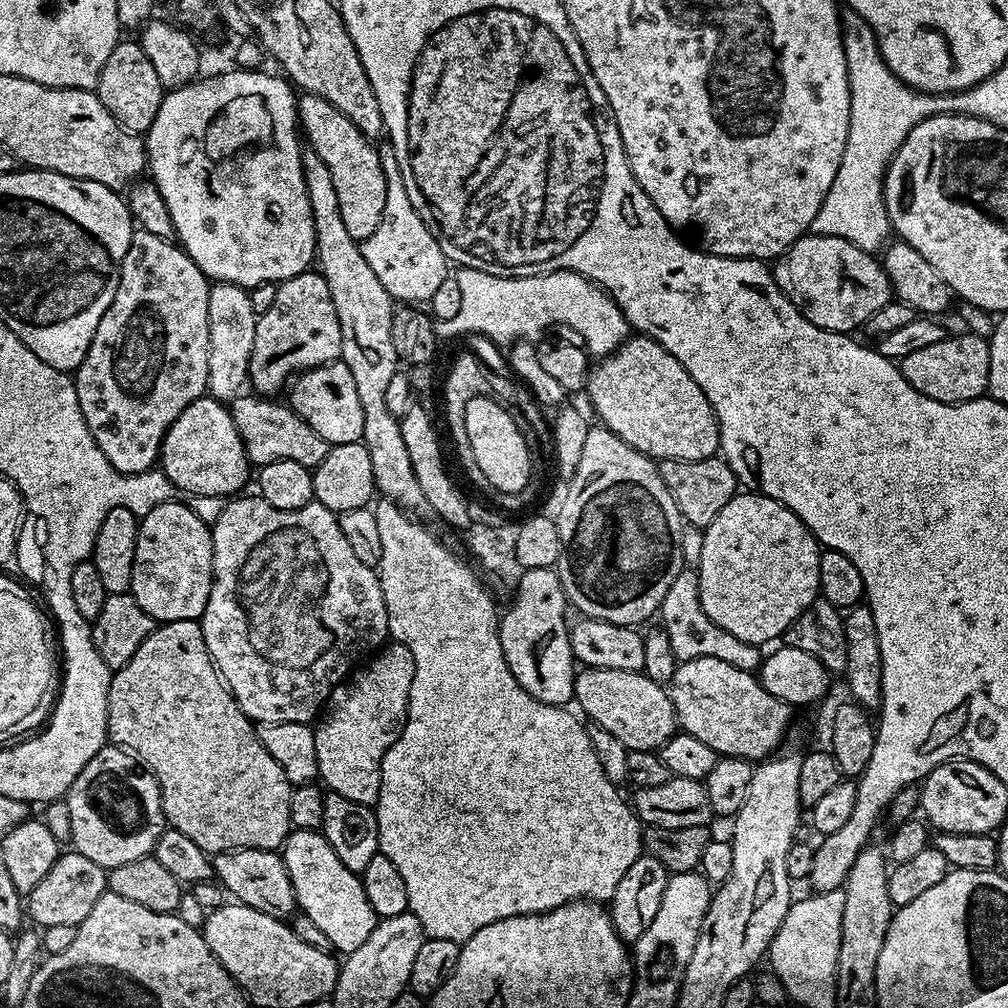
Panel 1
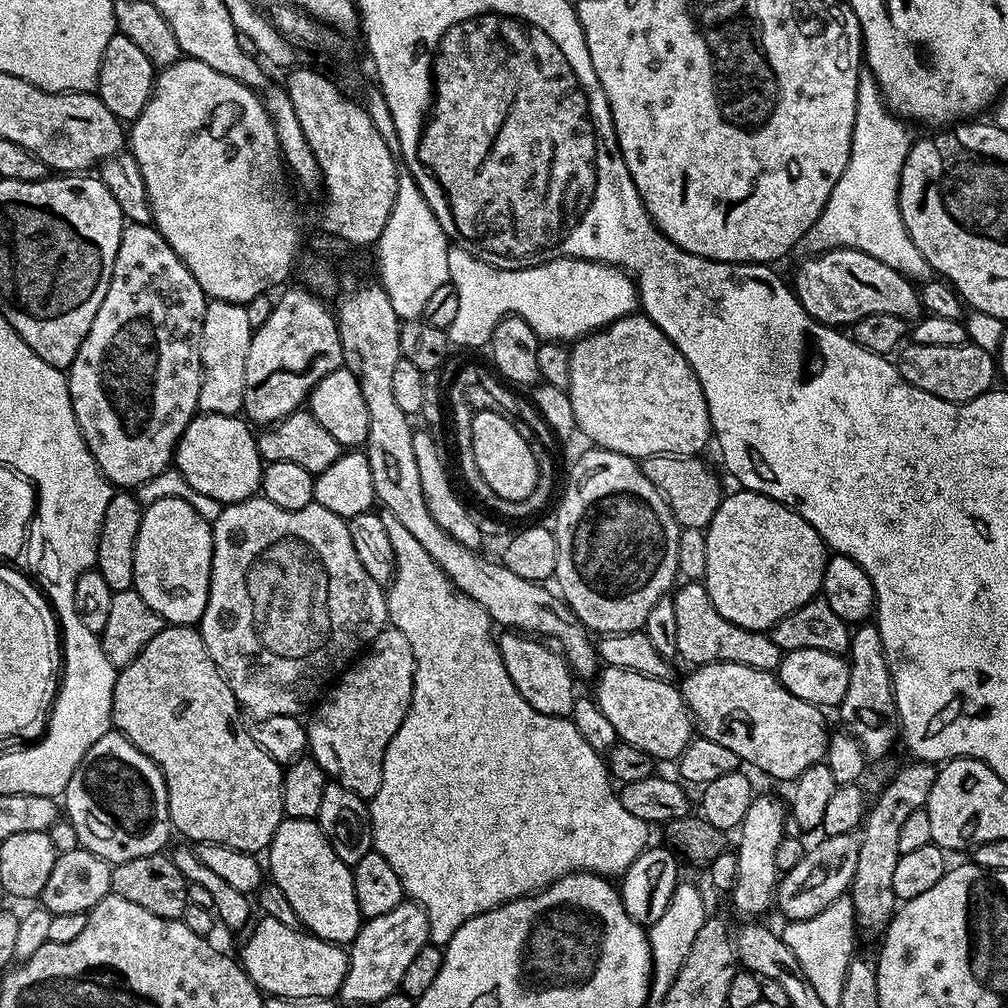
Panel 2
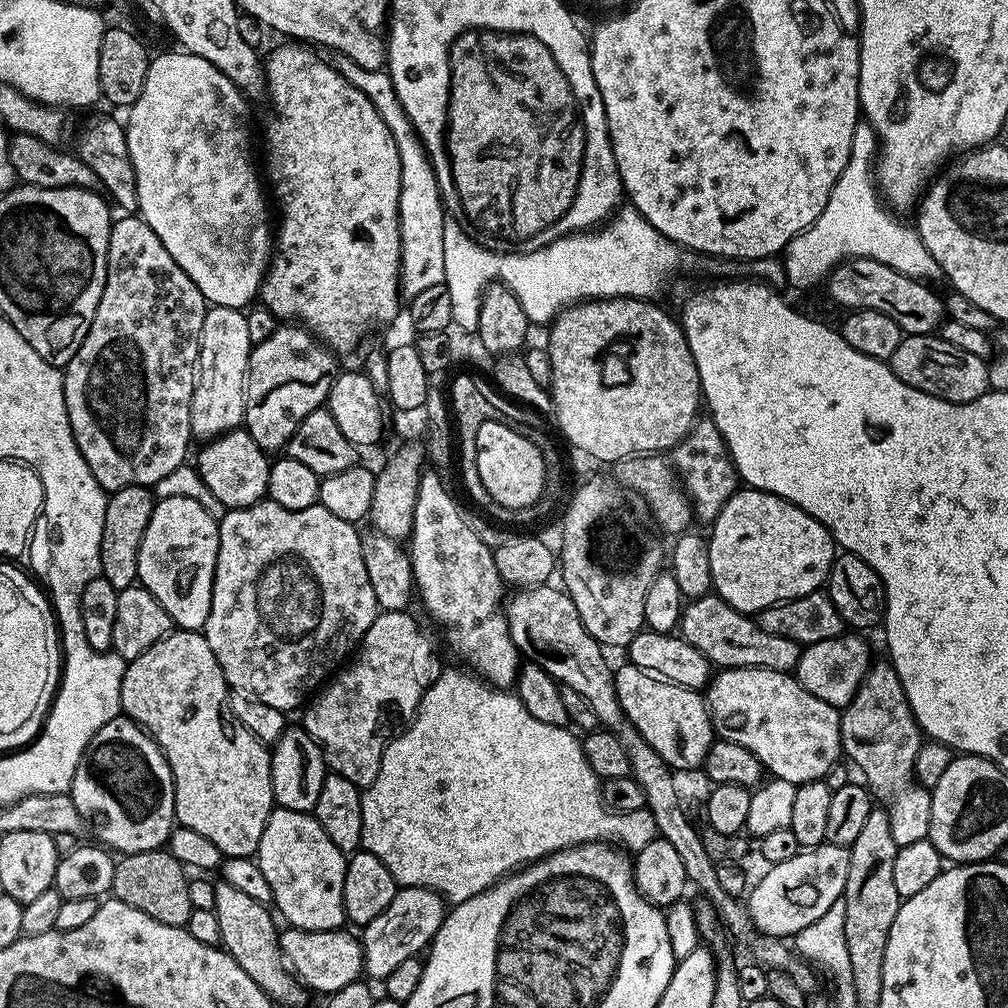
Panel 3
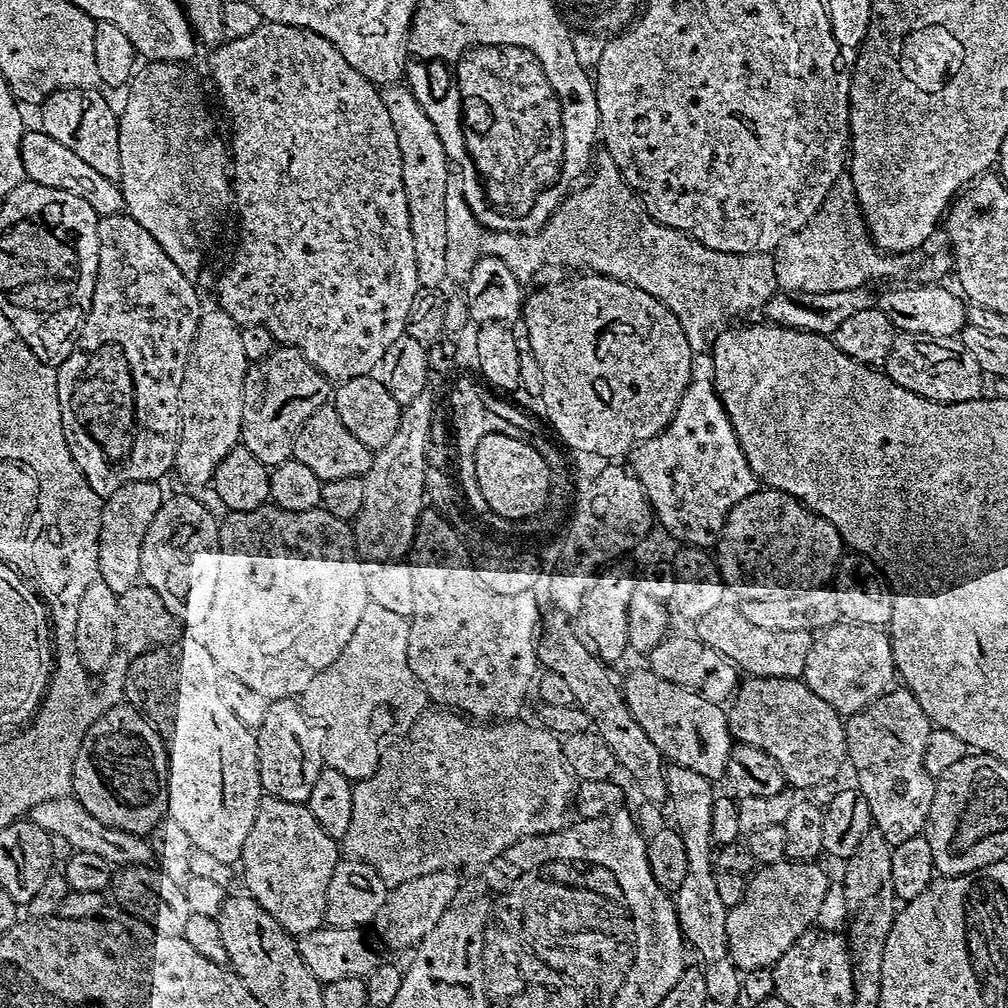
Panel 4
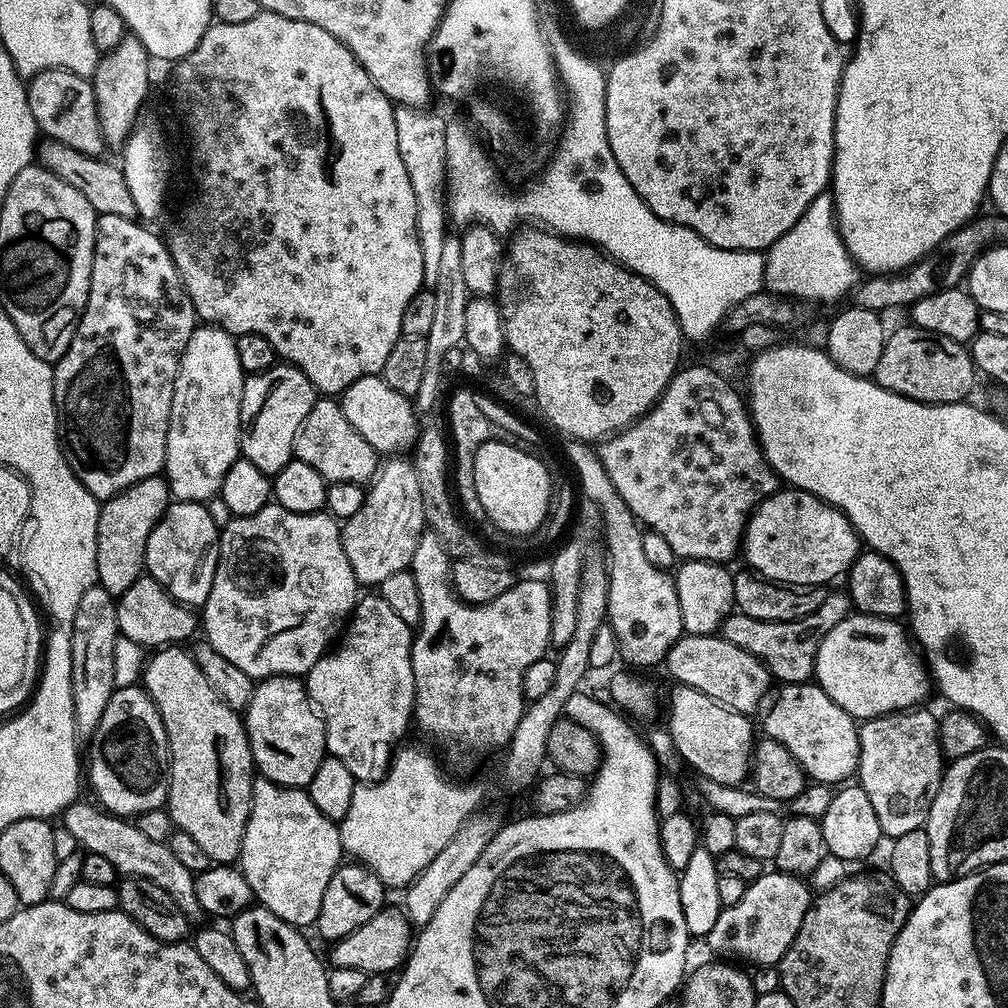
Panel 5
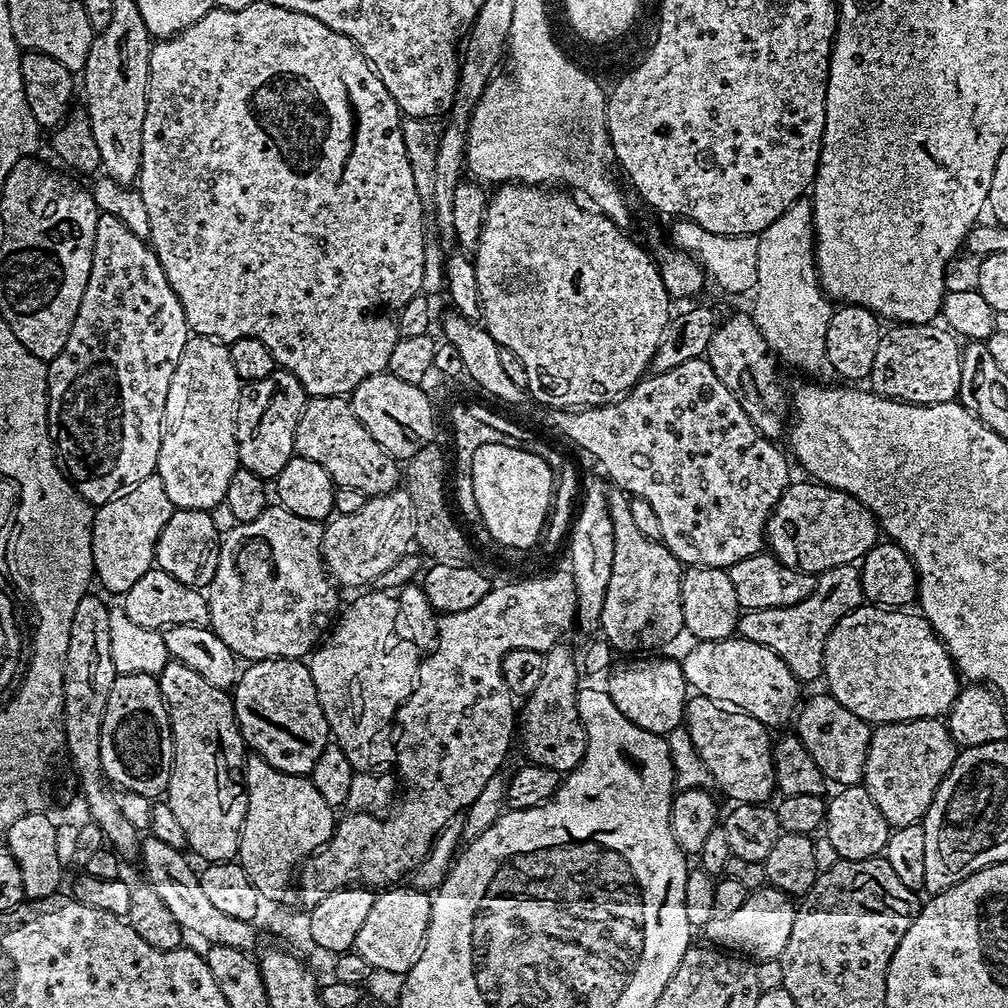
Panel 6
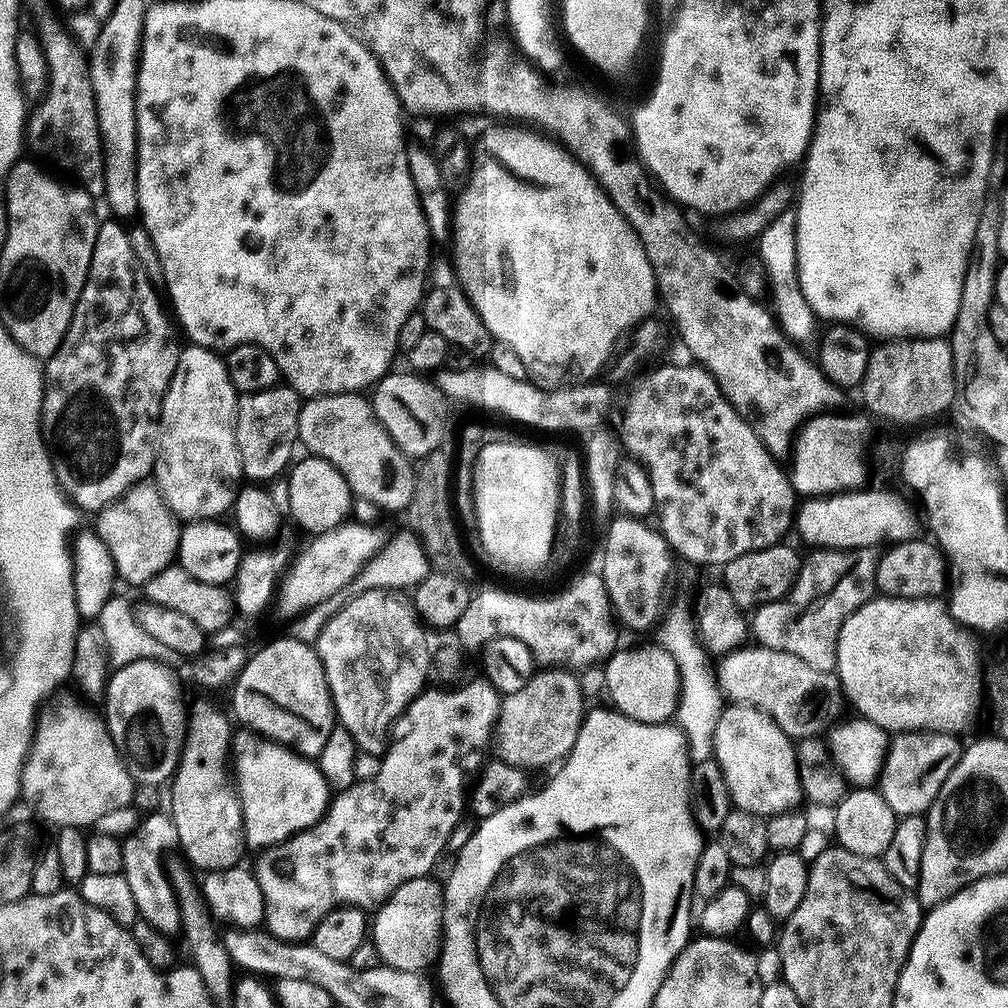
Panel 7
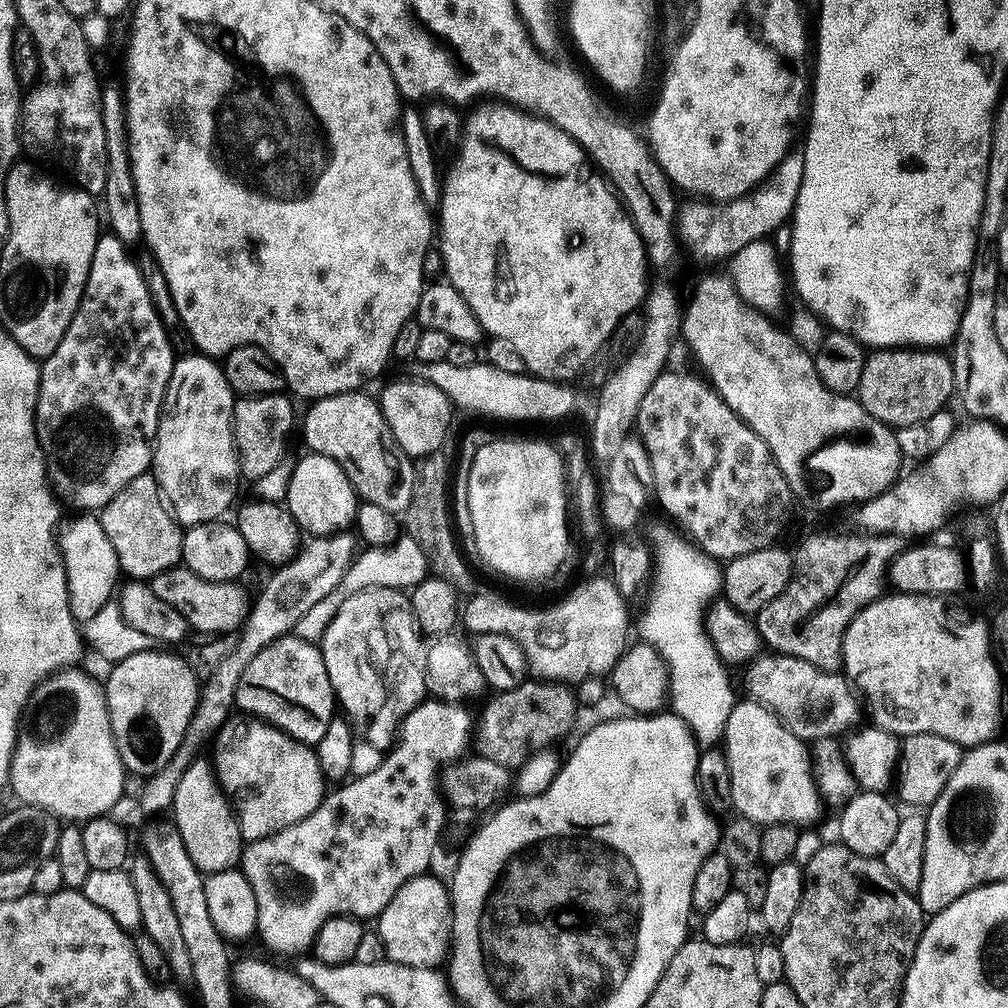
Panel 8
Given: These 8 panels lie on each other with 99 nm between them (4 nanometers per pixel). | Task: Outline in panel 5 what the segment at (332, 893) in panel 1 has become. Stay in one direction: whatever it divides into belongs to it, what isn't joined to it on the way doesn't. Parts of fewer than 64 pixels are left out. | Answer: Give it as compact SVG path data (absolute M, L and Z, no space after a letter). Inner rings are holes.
M263 778L253 779L250 818L242 838L238 867L244 873L253 897L263 907L293 928L311 929L318 918L318 910L322 910L322 894L326 894L326 886L341 863L342 849L337 821L326 818L326 814L322 814L322 810L310 802L305 789L278 786Z

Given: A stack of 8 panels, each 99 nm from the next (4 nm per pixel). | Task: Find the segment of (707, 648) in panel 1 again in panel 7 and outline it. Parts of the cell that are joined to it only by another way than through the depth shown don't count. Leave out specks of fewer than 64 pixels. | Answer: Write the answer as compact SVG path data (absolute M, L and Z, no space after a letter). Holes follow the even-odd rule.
M876 548L812 550L801 563L794 586L781 600L763 604L750 616L750 632L757 645L802 658L814 670L835 673L838 634L850 618L876 592Z

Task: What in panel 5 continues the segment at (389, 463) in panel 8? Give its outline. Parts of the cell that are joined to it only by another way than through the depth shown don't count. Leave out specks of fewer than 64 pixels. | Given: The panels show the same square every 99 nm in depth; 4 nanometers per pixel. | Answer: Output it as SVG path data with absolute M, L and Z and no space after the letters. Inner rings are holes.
M336 398L317 399L310 414L306 414L302 426L298 426L292 454L295 459L306 462L306 466L314 466L314 470L318 470L318 474L322 474L328 484L364 484L371 481L378 471L378 453L372 449L370 442L366 442L366 438L362 438L362 434L358 434L358 430L354 430L354 426L350 426Z

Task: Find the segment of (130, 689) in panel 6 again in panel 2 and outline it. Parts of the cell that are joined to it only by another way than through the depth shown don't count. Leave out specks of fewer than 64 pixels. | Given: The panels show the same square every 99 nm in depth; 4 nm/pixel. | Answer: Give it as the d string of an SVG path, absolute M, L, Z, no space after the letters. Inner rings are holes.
M109 730L105 736L98 738L98 742L94 742L94 746L90 746L90 750L86 750L82 762L64 787L62 808L68 811L66 820L74 826L79 847L113 865L163 853L168 844L168 835L174 832L168 813L168 787L159 766L115 730Z

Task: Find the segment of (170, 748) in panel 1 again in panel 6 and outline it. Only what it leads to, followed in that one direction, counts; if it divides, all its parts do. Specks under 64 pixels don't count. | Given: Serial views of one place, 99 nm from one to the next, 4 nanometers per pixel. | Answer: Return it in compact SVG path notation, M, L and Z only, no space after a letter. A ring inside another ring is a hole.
M170 659L158 676L164 704L172 727L172 769L166 789L167 804L178 818L189 849L196 851L204 862L232 862L240 850L240 831L248 809L248 790L244 783L245 761L239 760L246 752L246 745L236 720L233 697L225 689L214 686L190 666Z

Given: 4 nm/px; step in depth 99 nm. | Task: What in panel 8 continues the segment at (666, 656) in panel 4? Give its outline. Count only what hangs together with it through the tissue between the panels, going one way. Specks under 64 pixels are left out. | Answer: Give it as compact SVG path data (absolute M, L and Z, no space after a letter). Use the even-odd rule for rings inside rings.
M779 654L757 656L747 665L746 671L747 695L768 707L799 740L815 742L827 736L840 738L861 723L861 701L853 685L839 671L823 672L802 658Z

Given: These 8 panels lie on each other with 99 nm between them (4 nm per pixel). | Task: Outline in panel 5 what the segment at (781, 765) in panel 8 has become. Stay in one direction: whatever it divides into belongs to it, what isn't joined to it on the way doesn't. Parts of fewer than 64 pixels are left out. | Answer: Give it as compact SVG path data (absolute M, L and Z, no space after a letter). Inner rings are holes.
M673 687L668 700L666 729L673 739L677 754L685 765L701 772L704 780L728 785L743 785L750 776L754 735L747 715L735 712L693 688Z

